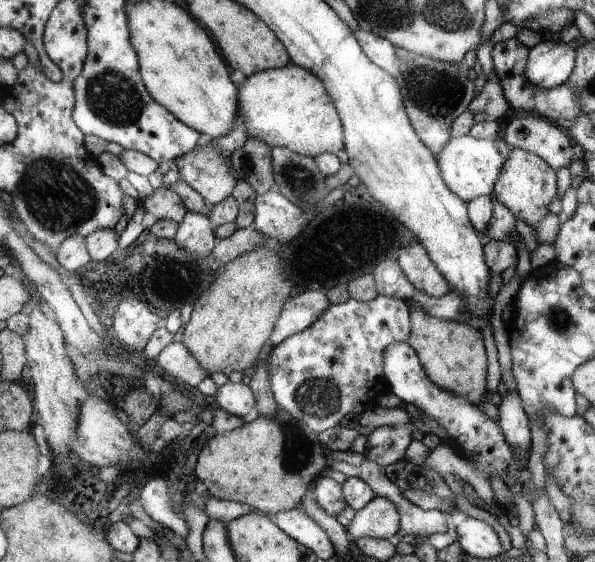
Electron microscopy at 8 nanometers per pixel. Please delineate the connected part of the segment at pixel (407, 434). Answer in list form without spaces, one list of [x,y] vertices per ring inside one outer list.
[[[412,422],[395,426],[385,425],[374,430],[367,437],[364,456],[384,468],[404,461],[405,451],[413,441],[410,423]]]

